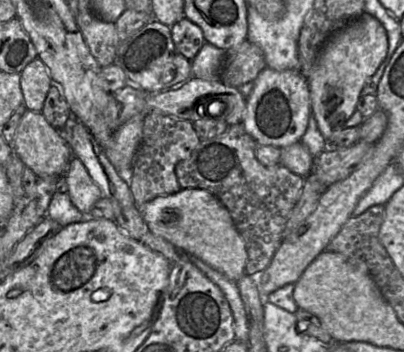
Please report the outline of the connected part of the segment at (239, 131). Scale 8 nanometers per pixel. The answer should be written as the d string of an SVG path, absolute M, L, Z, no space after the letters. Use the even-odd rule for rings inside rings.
M243 124L228 127L226 132L209 140L202 140L191 156L176 165L176 176L181 189L202 189L213 194L229 211L233 222L245 242L248 261L245 272L258 277L270 264L283 240L283 231L288 217L303 191L305 178L284 166L262 165L255 156L255 140L245 131Z

